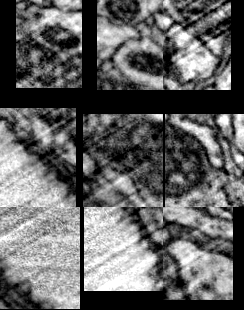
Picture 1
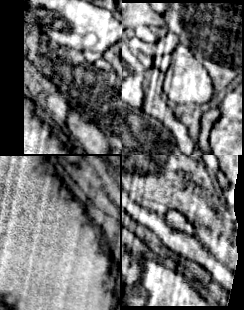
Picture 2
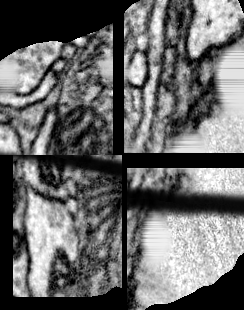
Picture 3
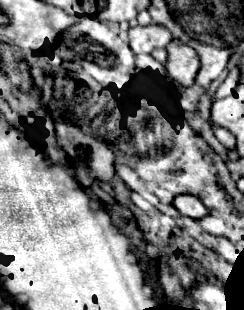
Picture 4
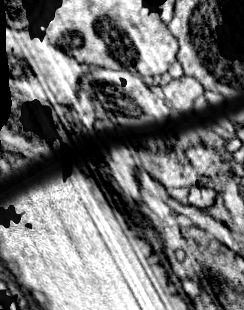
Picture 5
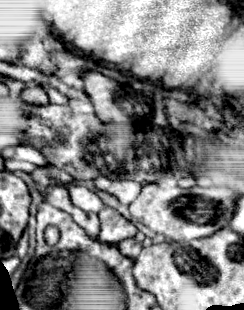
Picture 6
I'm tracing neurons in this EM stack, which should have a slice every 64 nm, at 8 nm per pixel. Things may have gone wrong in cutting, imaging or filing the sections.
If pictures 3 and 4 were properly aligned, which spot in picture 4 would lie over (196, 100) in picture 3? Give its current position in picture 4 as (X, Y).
(145, 252)

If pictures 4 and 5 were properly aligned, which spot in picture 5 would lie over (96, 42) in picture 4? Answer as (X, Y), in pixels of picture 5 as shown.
(132, 97)

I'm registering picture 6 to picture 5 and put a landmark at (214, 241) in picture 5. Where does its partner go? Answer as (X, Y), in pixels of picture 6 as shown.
(8, 60)

